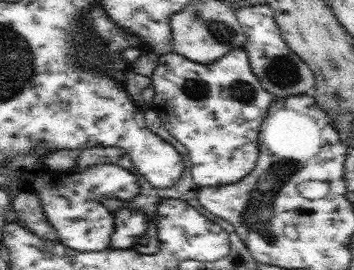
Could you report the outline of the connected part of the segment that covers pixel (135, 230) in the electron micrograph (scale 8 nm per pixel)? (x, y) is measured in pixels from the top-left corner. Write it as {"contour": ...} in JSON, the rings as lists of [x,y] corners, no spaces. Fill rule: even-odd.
{"contour":[[[120,208],[114,211],[114,233],[111,247],[130,250],[146,232],[146,211],[142,209]]]}

